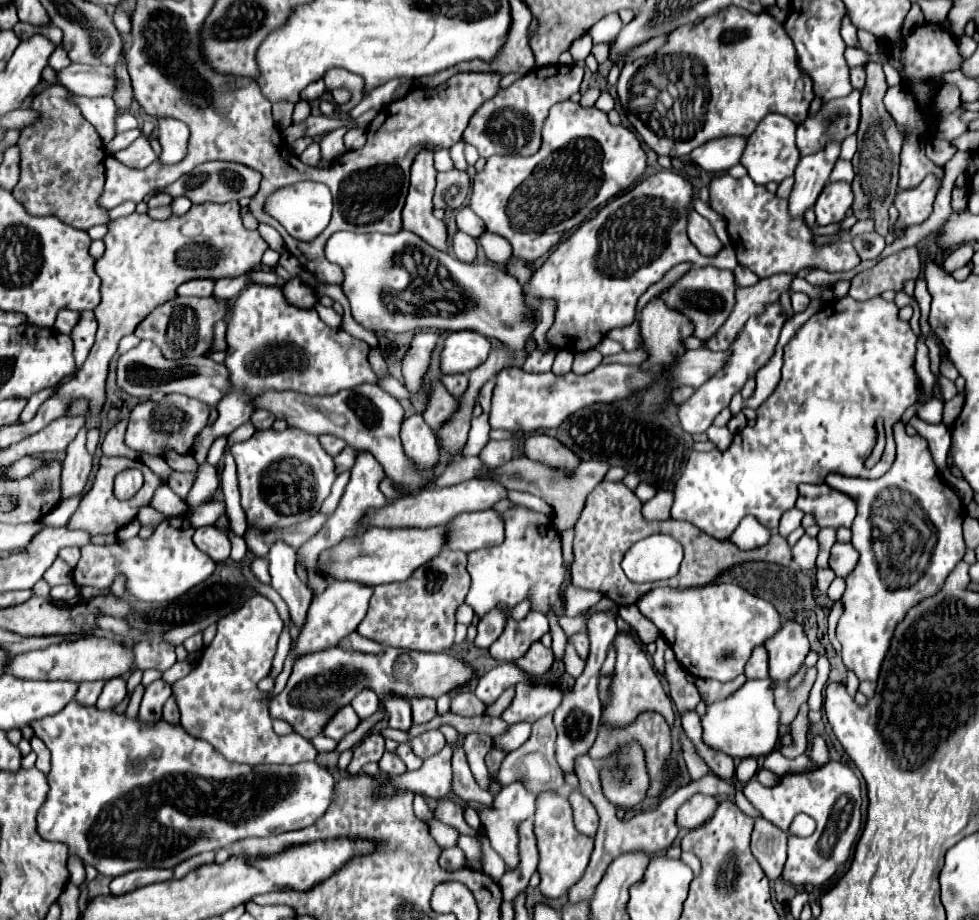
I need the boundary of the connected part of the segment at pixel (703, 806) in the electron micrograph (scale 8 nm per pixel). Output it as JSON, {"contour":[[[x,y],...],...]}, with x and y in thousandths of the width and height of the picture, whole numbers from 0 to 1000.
{"contour":[[[709,864],[703,868],[691,884],[691,897],[695,901],[711,901],[719,892],[727,888],[727,882],[731,879],[731,868],[721,864]]]}

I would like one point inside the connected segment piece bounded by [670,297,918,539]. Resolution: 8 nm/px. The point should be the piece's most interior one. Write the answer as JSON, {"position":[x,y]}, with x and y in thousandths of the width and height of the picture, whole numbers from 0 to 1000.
{"position":[871,393]}

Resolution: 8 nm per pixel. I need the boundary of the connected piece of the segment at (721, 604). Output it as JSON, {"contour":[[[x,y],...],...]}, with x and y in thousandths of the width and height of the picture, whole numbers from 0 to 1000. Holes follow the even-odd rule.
{"contour":[[[723,634],[705,640],[672,638],[658,647],[650,660],[674,684],[693,721],[705,734],[731,740],[748,740],[760,732],[768,705],[789,692],[799,677],[787,655],[748,634]],[[740,708],[746,708],[748,716],[735,716]]]}

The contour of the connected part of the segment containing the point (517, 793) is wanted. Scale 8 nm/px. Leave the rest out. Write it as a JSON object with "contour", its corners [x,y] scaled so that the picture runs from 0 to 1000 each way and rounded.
{"contour":[[[523,851],[523,853],[513,855],[513,860],[505,866],[503,877],[496,877],[496,875],[486,873],[486,871],[476,871],[476,875],[478,875],[478,877],[484,877],[486,884],[490,886],[492,903],[494,903],[494,908],[501,912],[503,923],[515,934],[517,942],[519,942],[519,945],[527,945],[529,938],[531,938],[531,925],[529,925],[529,897],[531,897],[533,892],[545,888],[547,868],[535,858],[533,851]]]}

